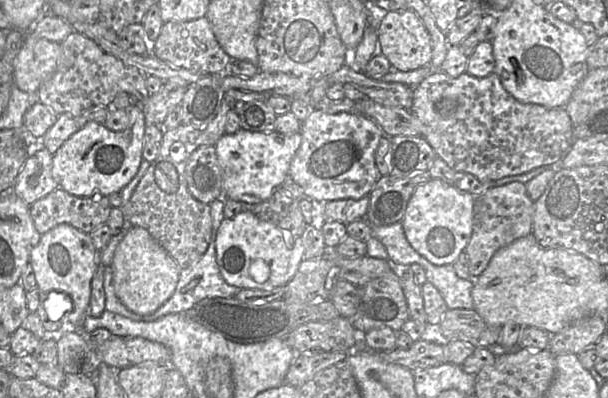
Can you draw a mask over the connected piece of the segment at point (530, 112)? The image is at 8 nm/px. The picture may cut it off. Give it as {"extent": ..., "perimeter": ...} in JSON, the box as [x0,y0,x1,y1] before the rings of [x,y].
{"extent":[410,70,575,182],"perimeter":[[[442,70],[434,71],[413,88],[413,103],[410,111],[420,123],[420,136],[427,140],[437,157],[444,160],[454,171],[470,173],[482,182],[494,182],[507,176],[525,174],[541,166],[551,166],[553,164],[559,164],[560,166],[561,160],[575,141],[573,124],[565,108],[545,108],[538,104],[521,103],[505,90],[499,76],[494,72],[486,77],[477,78],[466,71],[458,77],[451,77]]]}

